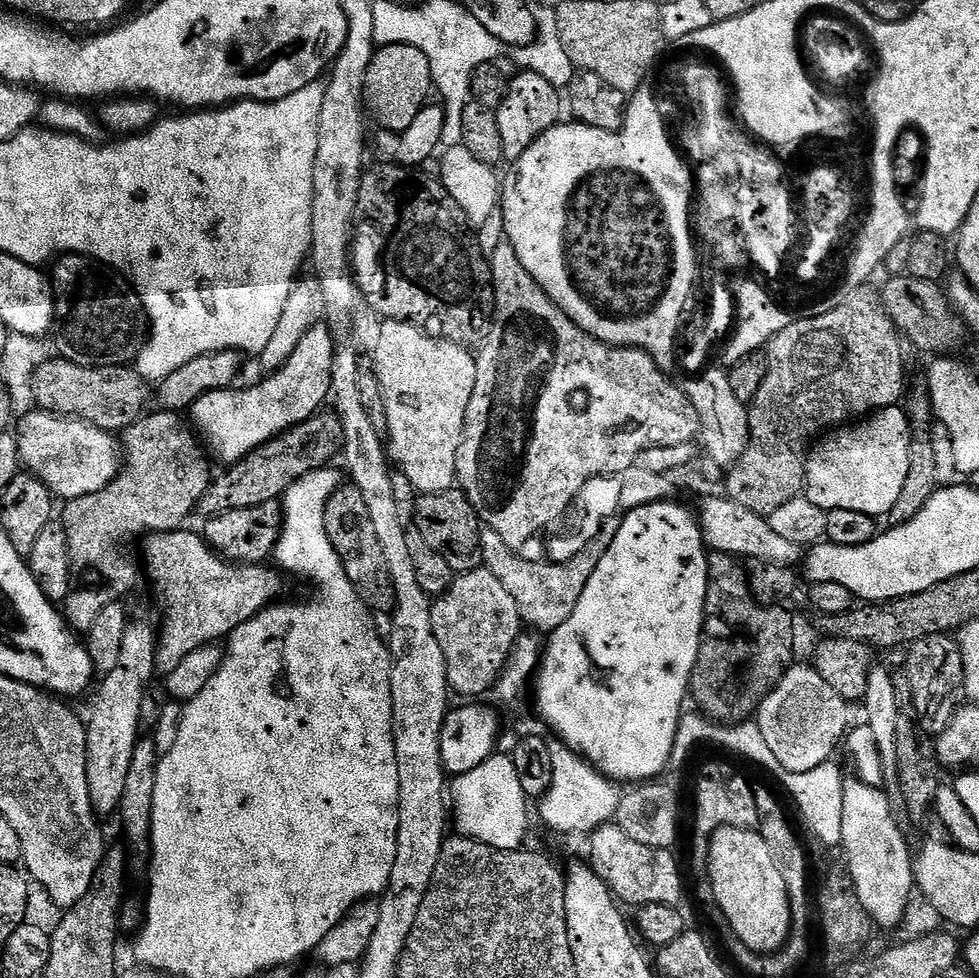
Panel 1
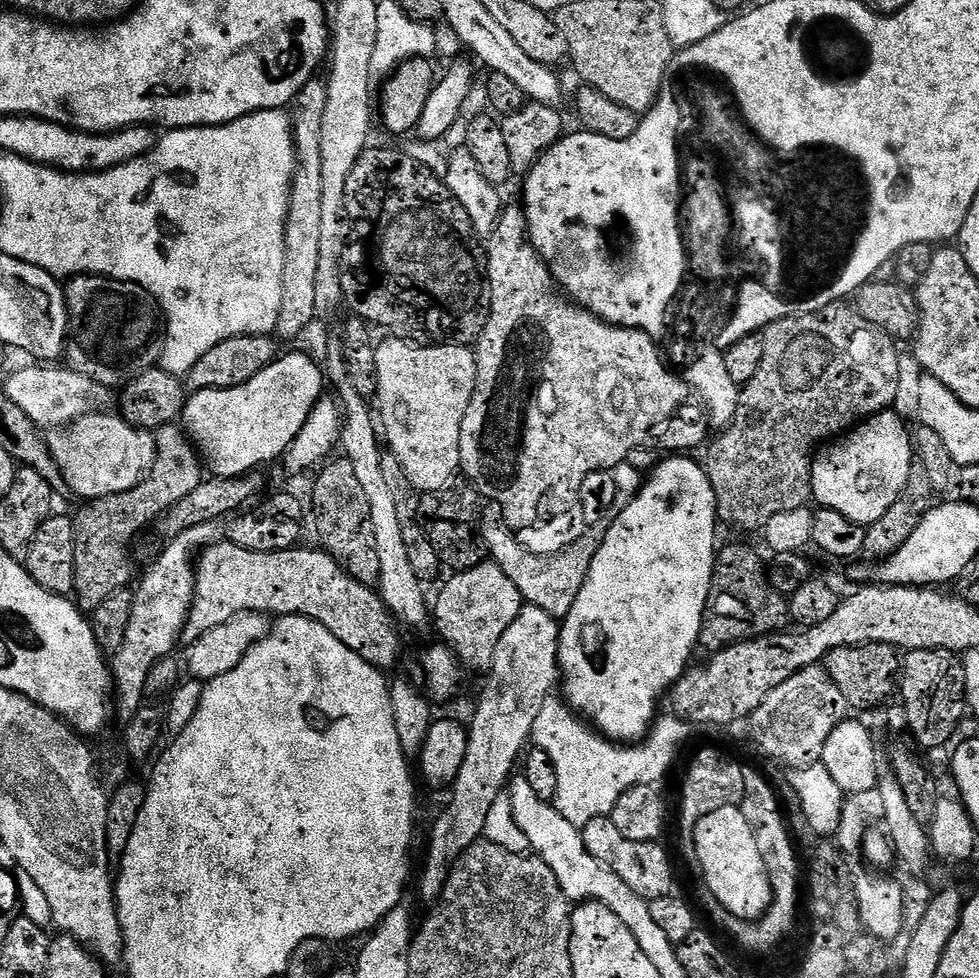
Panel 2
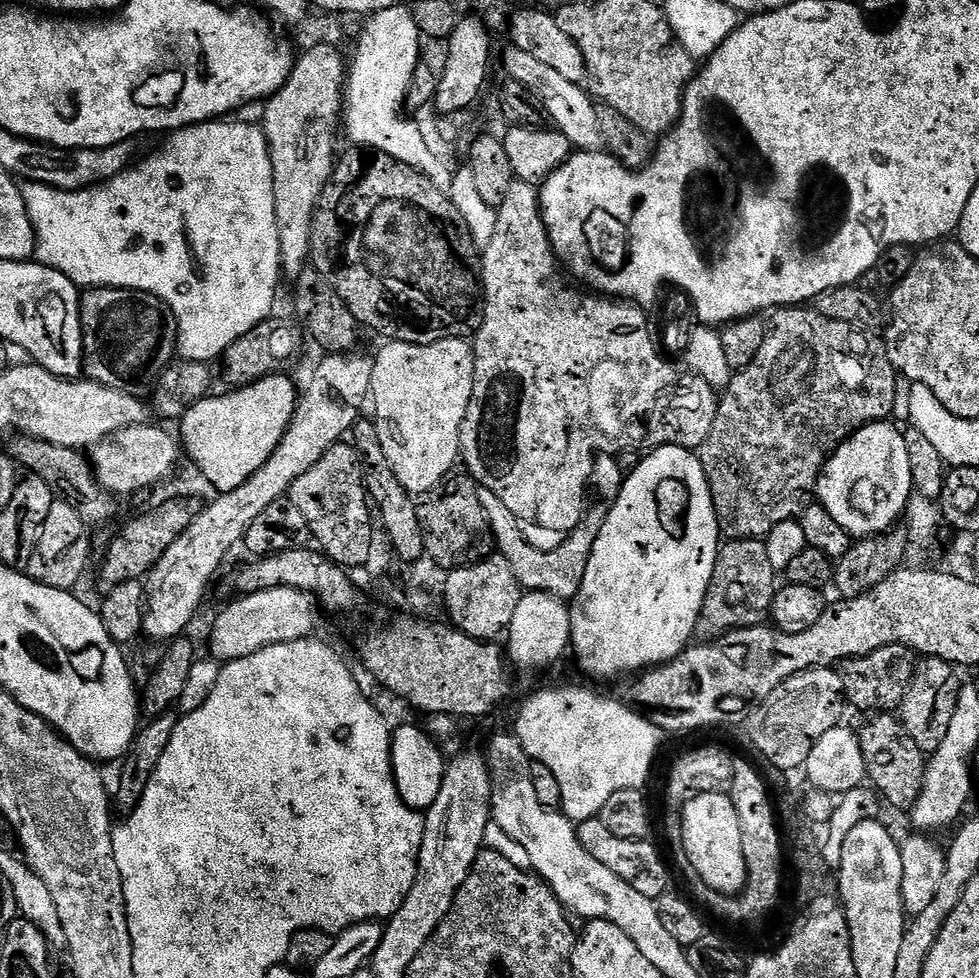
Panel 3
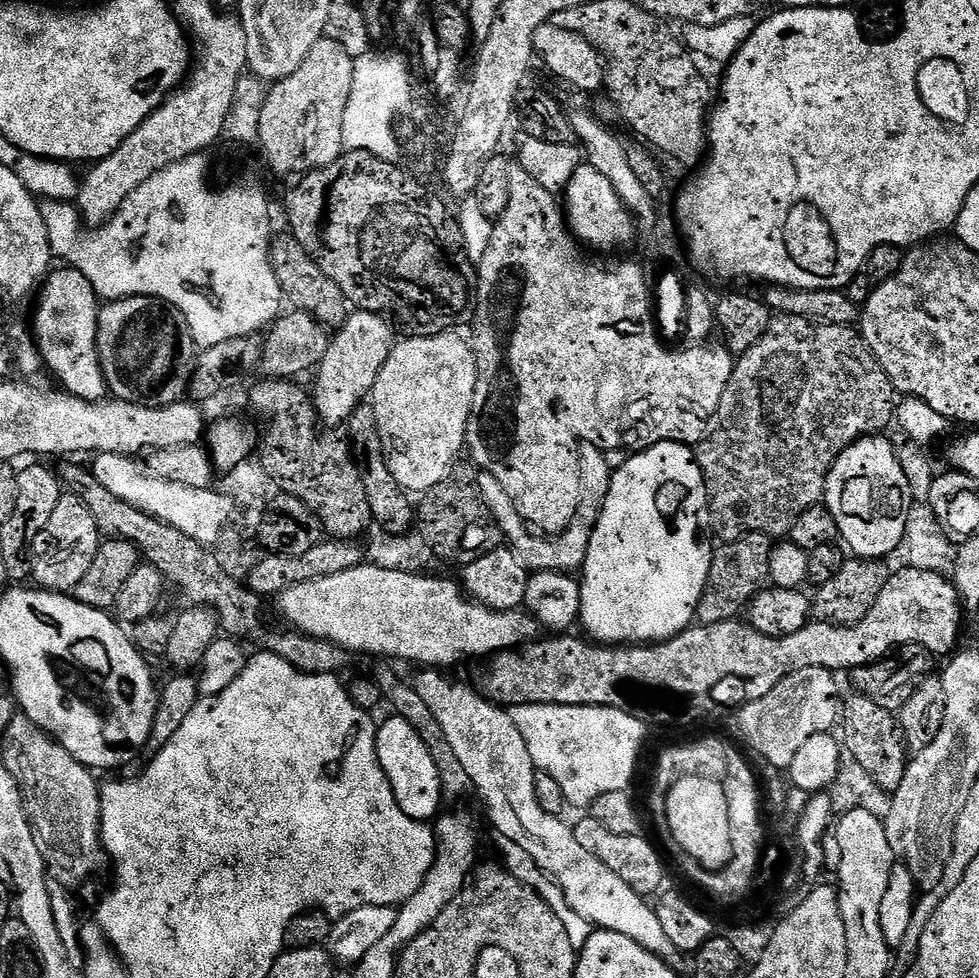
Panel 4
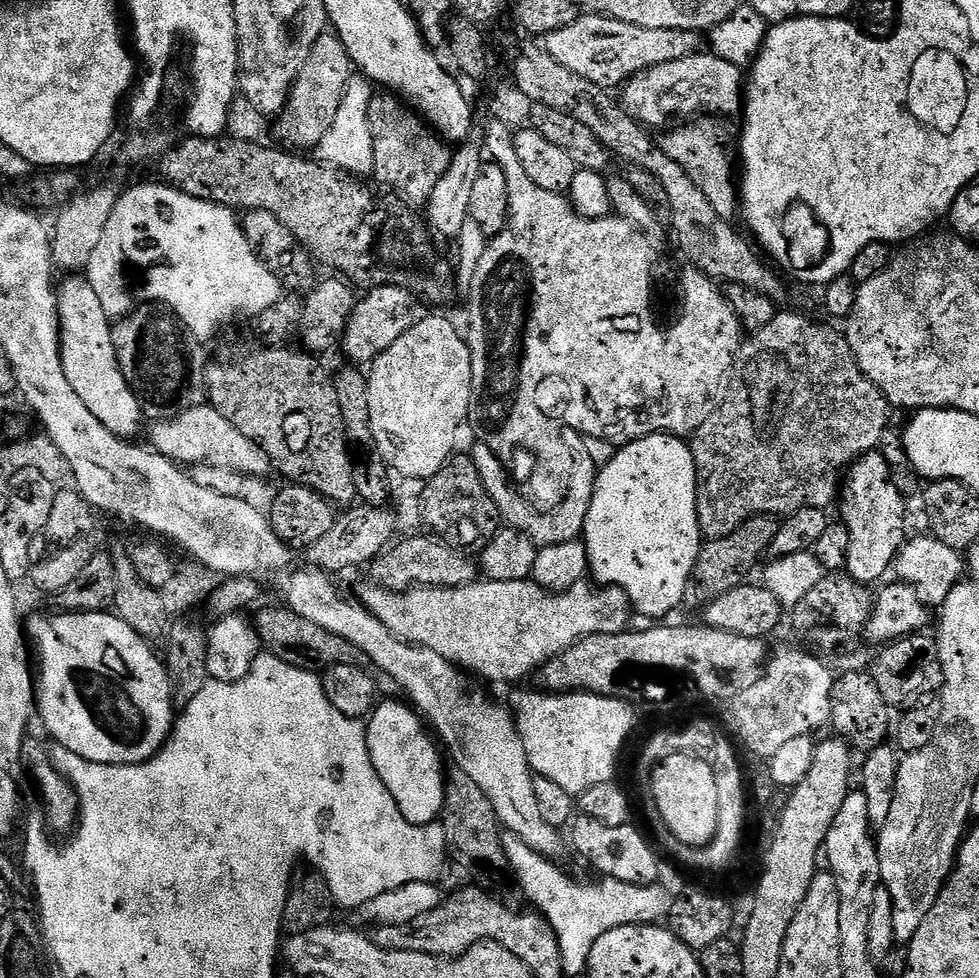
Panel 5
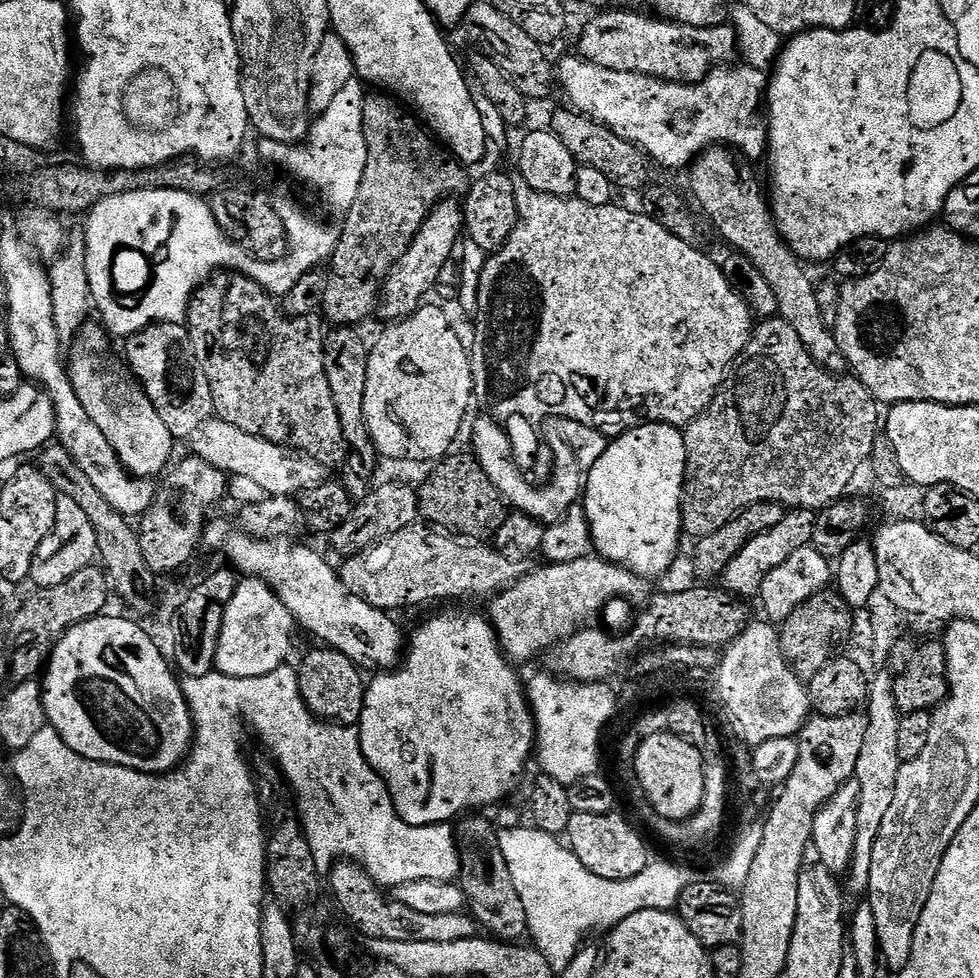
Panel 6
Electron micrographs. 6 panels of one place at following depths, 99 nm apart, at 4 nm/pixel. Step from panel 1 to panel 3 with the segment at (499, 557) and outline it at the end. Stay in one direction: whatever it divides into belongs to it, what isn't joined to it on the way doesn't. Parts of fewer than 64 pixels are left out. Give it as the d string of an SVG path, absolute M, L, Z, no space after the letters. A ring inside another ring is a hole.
M480 487L480 489L478 490L478 502L482 502L482 506L484 507L484 513L486 514L486 518L488 519L488 530L492 533L495 551L499 553L499 555L503 556L504 561L507 562L507 564L510 566L510 570L514 570L514 578L518 578L518 582L520 583L521 589L530 592L545 592L546 594L550 594L551 596L557 596L559 600L565 602L571 602L575 600L576 595L578 594L578 590L582 586L582 578L586 578L586 562L590 562L590 550L594 550L594 542L598 538L598 530L604 524L604 518L606 515L605 509L602 507L601 509L594 509L593 512L592 509L585 511L584 521L582 521L581 524L579 524L579 526L577 526L575 530L570 533L567 533L565 540L560 546L558 546L557 549L550 550L549 552L547 552L546 550L535 549L534 546L530 546L530 544L526 542L526 538L524 538L522 536L521 531L518 530L516 515L514 515L513 512L511 512L510 510L506 510L506 502L502 502L502 498L498 498L498 494L494 494L490 490L486 490L485 488Z

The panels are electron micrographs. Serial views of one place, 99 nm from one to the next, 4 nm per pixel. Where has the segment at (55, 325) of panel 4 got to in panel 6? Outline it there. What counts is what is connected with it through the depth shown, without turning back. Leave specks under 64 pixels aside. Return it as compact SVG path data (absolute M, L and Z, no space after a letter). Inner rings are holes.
M85 322L80 327L80 333L70 345L72 353L66 356L74 394L78 402L82 402L82 410L90 414L90 422L94 422L94 426L102 430L106 442L114 446L126 471L137 478L159 477L173 459L174 437L166 430L166 422L162 422L158 410L154 410L154 402L146 398L127 363L117 353L117 357L112 353L113 341L103 323L92 323Z

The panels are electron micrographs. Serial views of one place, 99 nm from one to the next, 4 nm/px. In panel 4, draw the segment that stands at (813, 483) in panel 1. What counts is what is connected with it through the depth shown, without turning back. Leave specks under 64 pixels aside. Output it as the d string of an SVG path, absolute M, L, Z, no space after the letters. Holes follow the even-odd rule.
M884 434L862 436L842 450L828 475L823 503L830 514L834 514L840 540L853 557L861 560L884 560L889 557L902 542L907 512L913 504L911 488L891 439Z

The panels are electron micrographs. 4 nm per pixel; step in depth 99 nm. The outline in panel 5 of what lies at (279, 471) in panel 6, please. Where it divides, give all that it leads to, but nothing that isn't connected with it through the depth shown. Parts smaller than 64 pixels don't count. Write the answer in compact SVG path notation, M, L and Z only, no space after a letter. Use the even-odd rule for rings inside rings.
M205 402L185 407L169 420L157 420L151 425L151 447L181 466L222 466L247 477L267 477L273 471L272 459L253 440L246 438L238 426L230 426L222 414Z

